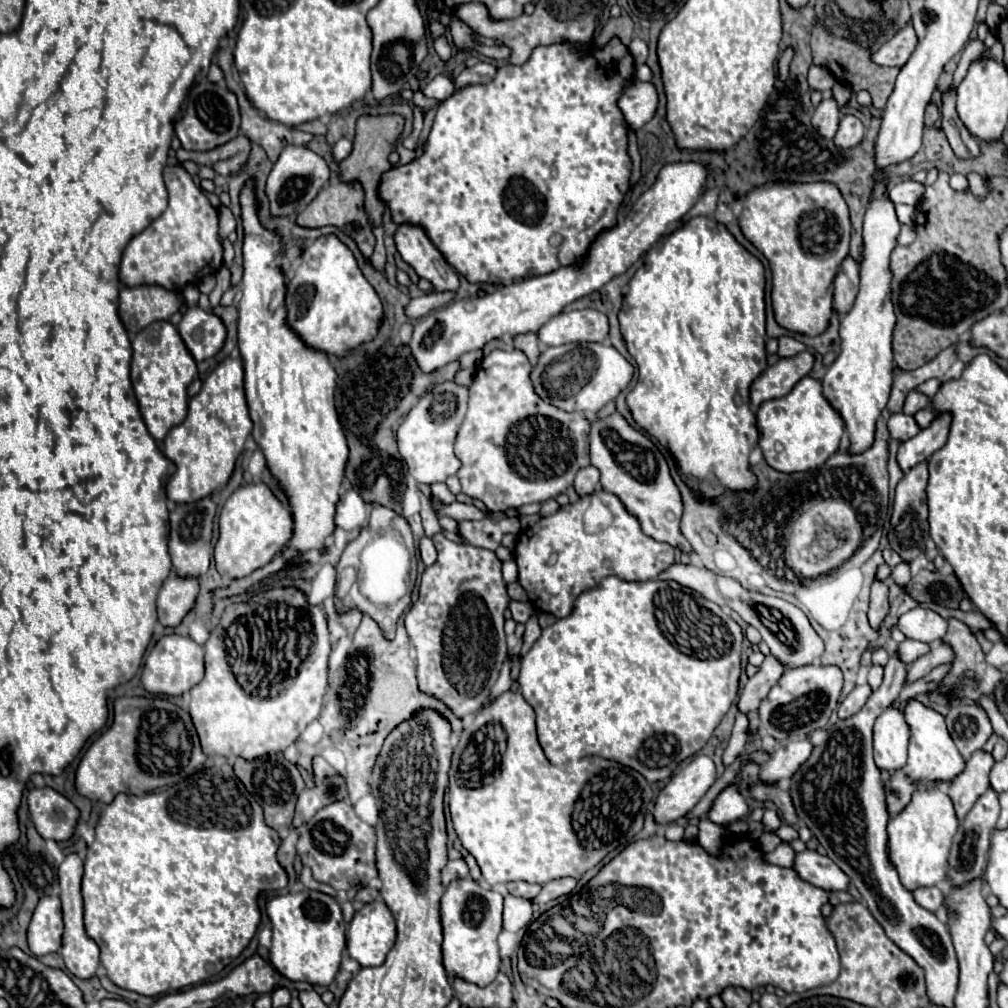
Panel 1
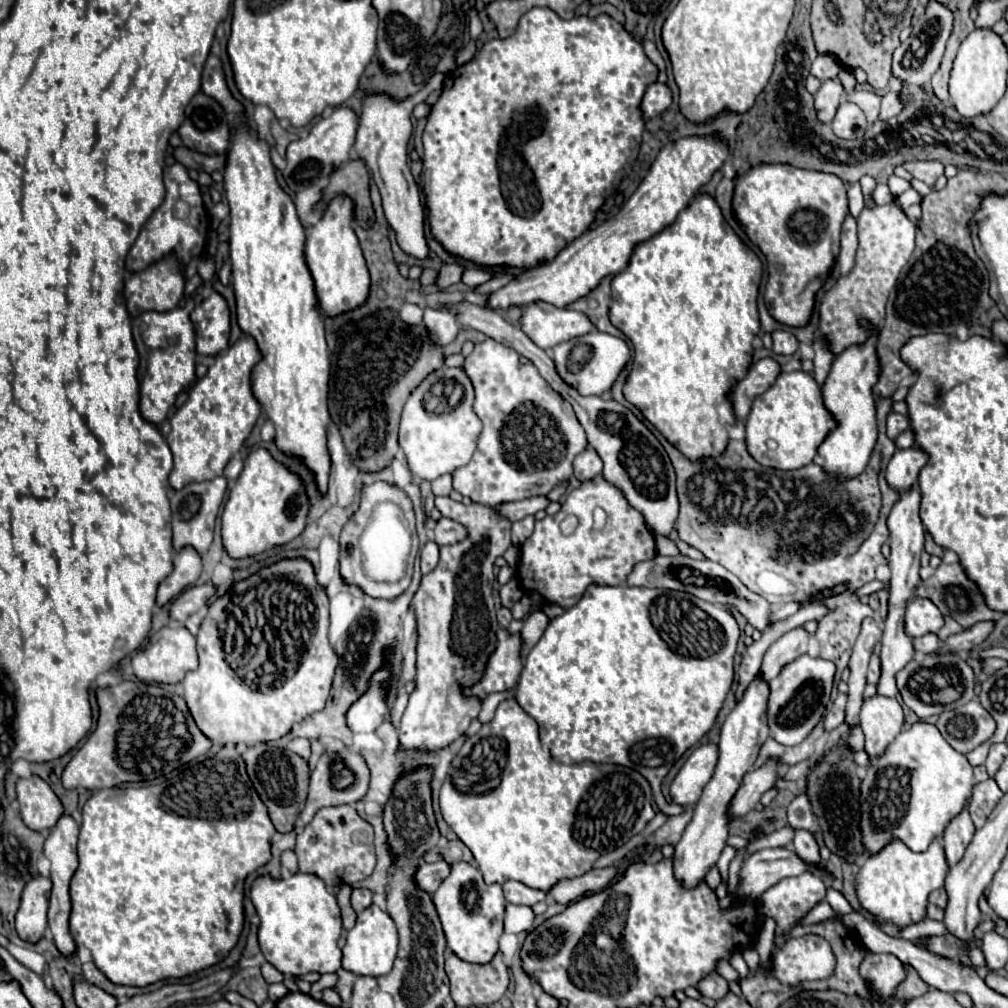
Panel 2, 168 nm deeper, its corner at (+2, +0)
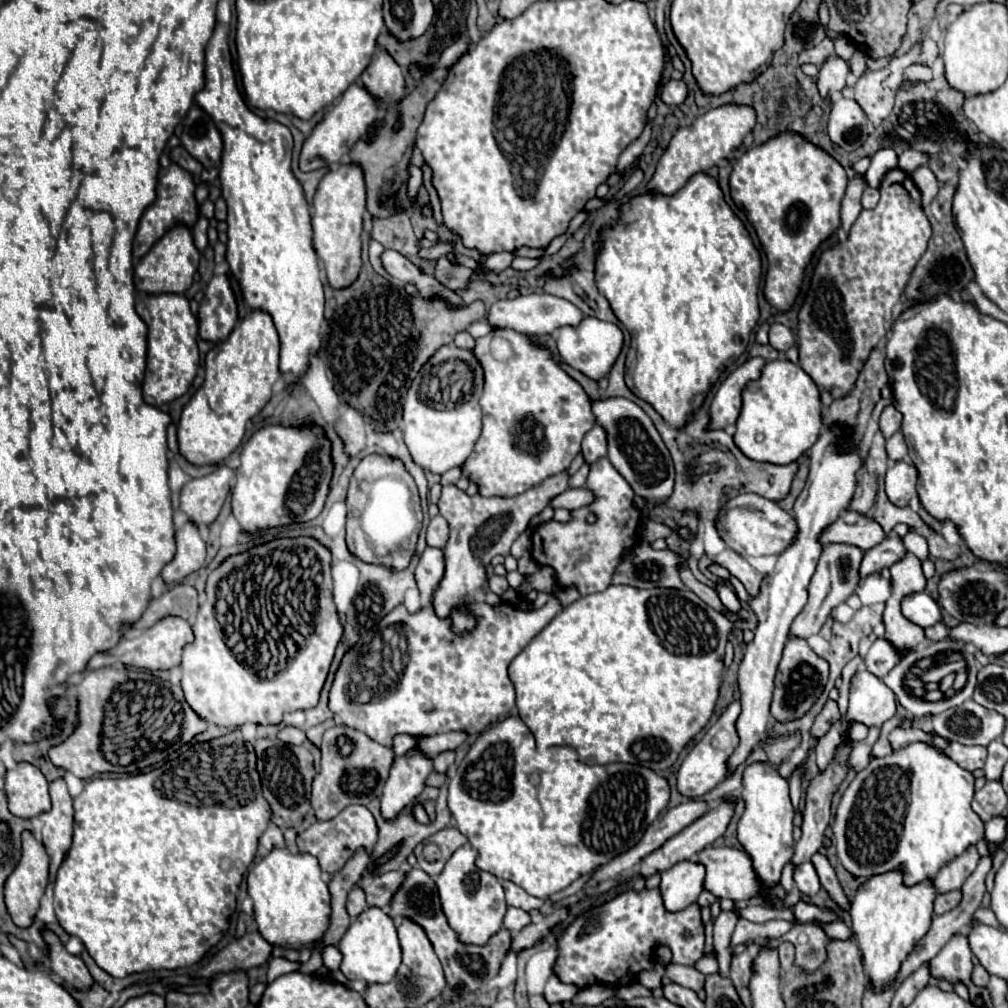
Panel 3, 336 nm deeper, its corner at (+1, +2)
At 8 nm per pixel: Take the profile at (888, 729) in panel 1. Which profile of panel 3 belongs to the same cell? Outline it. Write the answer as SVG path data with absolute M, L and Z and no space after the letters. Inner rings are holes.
M857 669L849 683L847 719L859 721L867 727L881 727L897 711L893 691L867 669Z

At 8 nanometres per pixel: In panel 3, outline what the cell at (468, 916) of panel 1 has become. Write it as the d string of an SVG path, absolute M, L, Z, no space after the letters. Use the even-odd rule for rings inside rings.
M471 845L459 847L451 859L445 863L445 869L437 875L437 887L443 911L449 919L449 925L459 933L463 943L485 945L491 935L495 935L503 927L503 915L507 911L505 895L501 881L475 867L477 851Z

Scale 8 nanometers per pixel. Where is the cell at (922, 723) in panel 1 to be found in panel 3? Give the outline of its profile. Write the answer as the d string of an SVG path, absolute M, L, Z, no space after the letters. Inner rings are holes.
M911 743L887 757L871 759L845 789L833 821L837 857L841 865L863 879L887 871L901 871L907 887L927 881L953 859L963 855L971 845L983 839L983 821L971 809L975 777L927 743Z

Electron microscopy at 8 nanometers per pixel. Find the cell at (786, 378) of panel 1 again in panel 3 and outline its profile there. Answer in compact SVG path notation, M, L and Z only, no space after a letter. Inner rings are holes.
M753 357L727 375L727 379L719 385L709 405L711 409L709 429L725 429L727 425L733 425L737 421L741 411L741 389L745 387L747 381L753 381L761 375L763 365L765 365L763 357Z

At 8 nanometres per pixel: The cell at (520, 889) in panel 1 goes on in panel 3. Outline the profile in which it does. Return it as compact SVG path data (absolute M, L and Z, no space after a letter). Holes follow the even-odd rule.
M503 881L503 889L505 889L507 905L511 905L511 907L519 907L523 911L531 911L531 909L539 909L543 905L541 899L529 895L525 889L521 889L519 885L515 885L511 881Z

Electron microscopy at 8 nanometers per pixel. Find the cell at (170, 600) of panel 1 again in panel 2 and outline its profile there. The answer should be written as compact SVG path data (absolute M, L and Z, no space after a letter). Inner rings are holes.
M186 547L180 553L176 553L174 555L174 571L158 585L156 603L160 607L168 605L186 587L196 583L196 579L200 577L200 571L202 571L202 561L200 561L200 555L192 547Z

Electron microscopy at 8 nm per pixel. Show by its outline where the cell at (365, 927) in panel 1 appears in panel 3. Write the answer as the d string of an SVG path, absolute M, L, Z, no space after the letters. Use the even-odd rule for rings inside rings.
M369 907L355 919L355 923L351 923L347 933L339 941L337 949L343 955L341 973L347 979L363 979L369 985L389 983L397 975L397 969L401 965L401 947L399 947L395 923L377 907Z

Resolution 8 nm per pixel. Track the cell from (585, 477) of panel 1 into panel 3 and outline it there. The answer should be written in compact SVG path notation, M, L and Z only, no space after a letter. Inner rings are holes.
M593 425L591 431L583 439L583 455L587 463L595 463L597 459L607 455L607 435L601 425Z

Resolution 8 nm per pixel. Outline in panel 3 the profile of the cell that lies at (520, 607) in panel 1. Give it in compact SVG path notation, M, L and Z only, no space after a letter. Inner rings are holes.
M491 575L491 577L489 577L489 589L491 589L493 593L503 595L507 587L509 587L509 583L507 583L507 579L505 579L503 575Z

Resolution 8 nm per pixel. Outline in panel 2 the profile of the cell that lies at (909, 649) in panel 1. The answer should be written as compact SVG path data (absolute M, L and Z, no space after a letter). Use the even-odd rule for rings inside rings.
M928 633L924 637L918 637L912 643L914 643L914 649L916 651L922 651L922 653L934 653L940 647L940 639L934 633Z

